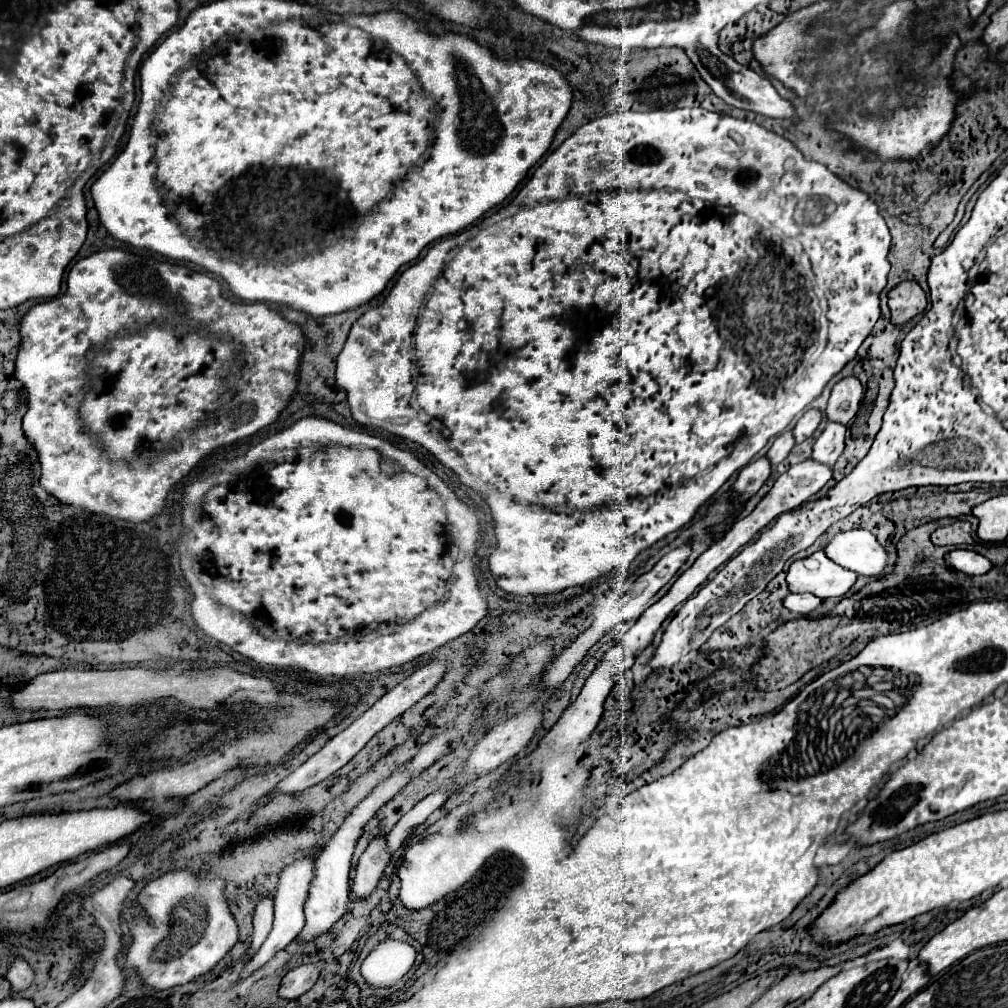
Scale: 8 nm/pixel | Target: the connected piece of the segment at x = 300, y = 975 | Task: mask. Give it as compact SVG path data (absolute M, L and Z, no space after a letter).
M302 964L298 968L292 968L282 978L282 984L280 984L278 994L282 998L288 998L288 1000L298 998L300 994L308 992L314 986L314 982L318 980L318 974L320 974L320 970L318 970L316 964Z

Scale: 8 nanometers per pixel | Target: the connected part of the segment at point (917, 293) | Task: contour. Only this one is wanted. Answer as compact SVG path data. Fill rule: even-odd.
M916 282L898 284L898 288L888 294L892 322L896 324L906 324L912 316L927 308L927 305L925 292Z

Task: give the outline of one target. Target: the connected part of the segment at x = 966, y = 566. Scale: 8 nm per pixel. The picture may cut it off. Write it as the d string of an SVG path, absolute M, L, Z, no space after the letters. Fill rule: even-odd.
M952 550L950 564L968 576L982 576L992 570L992 562L970 550Z

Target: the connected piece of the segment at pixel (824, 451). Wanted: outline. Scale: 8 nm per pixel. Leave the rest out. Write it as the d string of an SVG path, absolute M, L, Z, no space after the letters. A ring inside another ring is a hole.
M828 422L824 432L820 434L820 438L814 444L812 458L822 462L822 464L834 466L834 462L838 460L838 456L844 450L844 436L846 436L846 426L844 424Z

